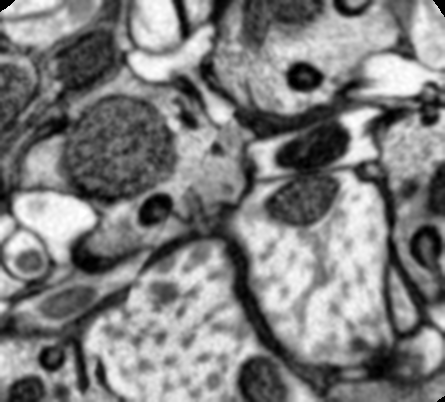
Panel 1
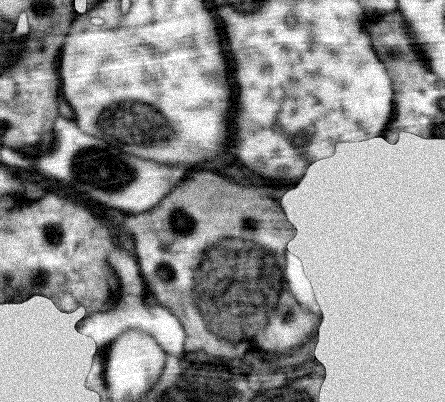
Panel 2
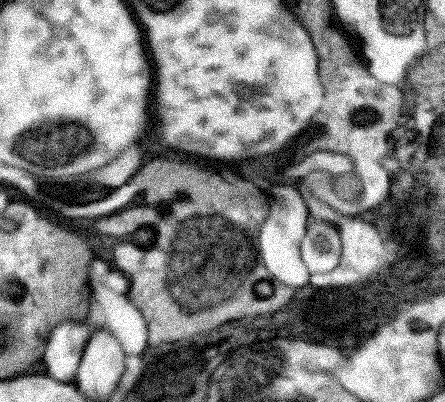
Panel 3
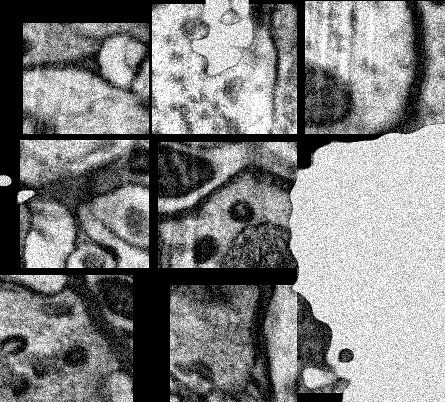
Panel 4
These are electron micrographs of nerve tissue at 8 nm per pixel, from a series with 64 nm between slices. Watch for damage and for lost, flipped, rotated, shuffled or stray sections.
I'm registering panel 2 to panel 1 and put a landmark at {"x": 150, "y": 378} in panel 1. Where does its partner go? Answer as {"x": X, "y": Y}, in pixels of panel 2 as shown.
{"x": 348, "y": 71}

